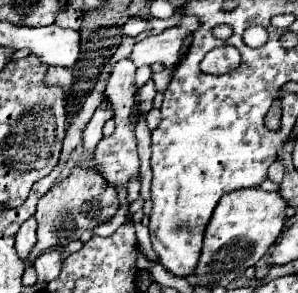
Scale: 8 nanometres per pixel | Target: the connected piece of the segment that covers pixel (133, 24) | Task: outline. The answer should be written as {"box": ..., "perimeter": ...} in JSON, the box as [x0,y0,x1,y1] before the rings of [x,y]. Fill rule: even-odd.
{"box":[122,18,152,38],"perimeter":[[[130,18],[123,27],[122,37],[135,38],[140,32],[150,26],[152,20],[146,21],[143,19]]]}

